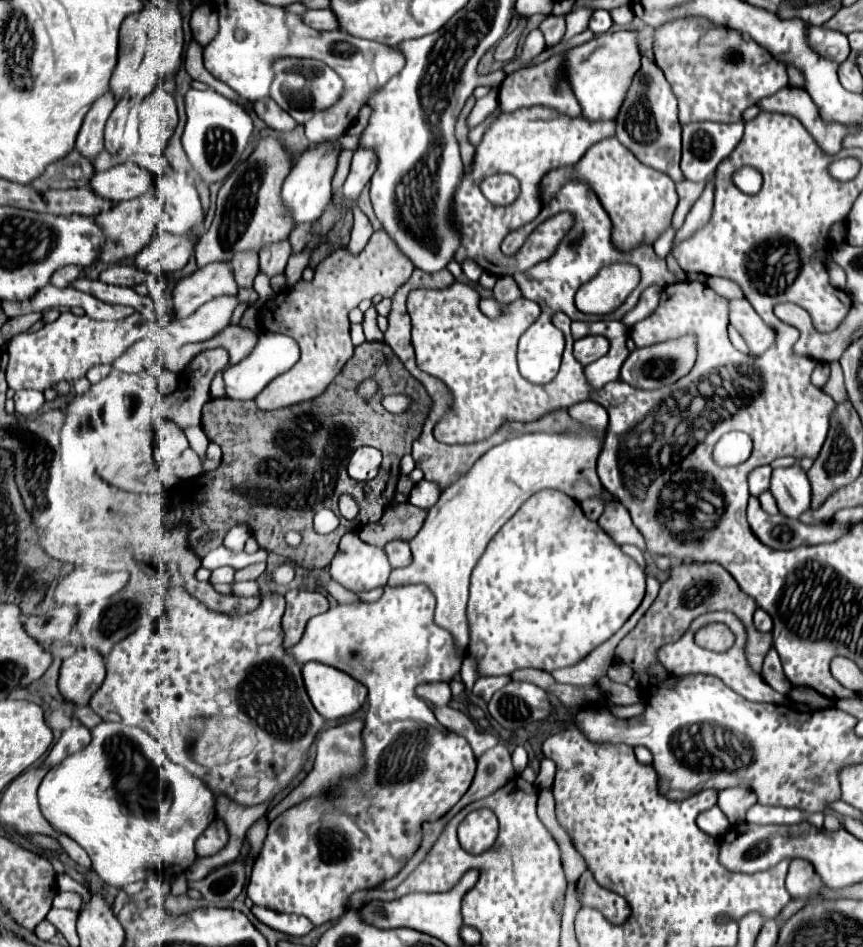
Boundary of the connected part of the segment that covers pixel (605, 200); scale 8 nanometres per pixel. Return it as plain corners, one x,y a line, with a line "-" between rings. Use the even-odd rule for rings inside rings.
615,137
603,139
595,143
575,165
551,169
539,183
539,199
547,205
553,195
567,183
567,181
583,181
593,191
597,191
597,199
601,201
603,209
611,217
613,223
613,245
619,251
633,251
641,245
653,245
657,237
671,225
671,217
677,207
677,191
675,183
665,175
659,173
635,159
631,151
627,151

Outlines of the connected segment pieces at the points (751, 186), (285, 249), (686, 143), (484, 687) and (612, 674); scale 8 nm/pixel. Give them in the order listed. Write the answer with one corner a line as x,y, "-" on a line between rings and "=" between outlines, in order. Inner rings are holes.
753,167
739,169
733,175
733,181
743,193
749,193
749,195
755,195
761,189
761,173
757,169
753,169
=
283,239
279,243
271,243
271,245
265,245
259,253
259,259
261,259
261,271
265,271
269,277
285,271
285,265
287,265
287,259
291,255
291,243
289,239
=
689,123
683,127
683,159
681,159
681,171
689,181
705,181
709,179
717,165
737,147
737,143
743,137
743,123
=
481,677
473,685
473,693
481,697
483,701
489,701
495,691
499,691
503,685
509,683
509,677
=
615,663
615,665
609,667
607,677
609,677
611,681
615,681
615,683
627,683
627,681
633,677
633,671
631,671
631,667
625,665
625,663

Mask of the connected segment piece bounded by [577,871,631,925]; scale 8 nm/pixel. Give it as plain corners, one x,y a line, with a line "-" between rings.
585,871
579,877
577,893
581,897
583,907
599,909
603,913
603,917
607,921
611,921
613,925
625,923
625,919
631,915
629,903
621,895
611,893
609,889
603,889
601,885
597,885
597,881
593,879
593,875
589,871

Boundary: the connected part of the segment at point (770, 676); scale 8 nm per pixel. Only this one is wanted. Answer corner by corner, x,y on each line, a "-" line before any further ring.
769,649
769,653
765,655
765,661
763,661
763,669
761,669
761,677
781,695
787,695
791,691
791,683
789,679
785,677
783,669
781,669
781,661
779,661
779,655
775,649

